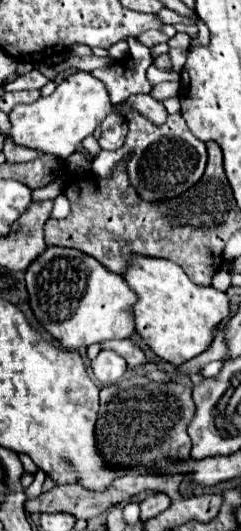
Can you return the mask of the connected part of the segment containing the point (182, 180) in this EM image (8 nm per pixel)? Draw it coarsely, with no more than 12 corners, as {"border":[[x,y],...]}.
{"border":[[125,112],[121,148],[91,162],[109,178],[125,154],[145,200],[175,198],[199,182],[205,142],[181,114],[163,124]]}

